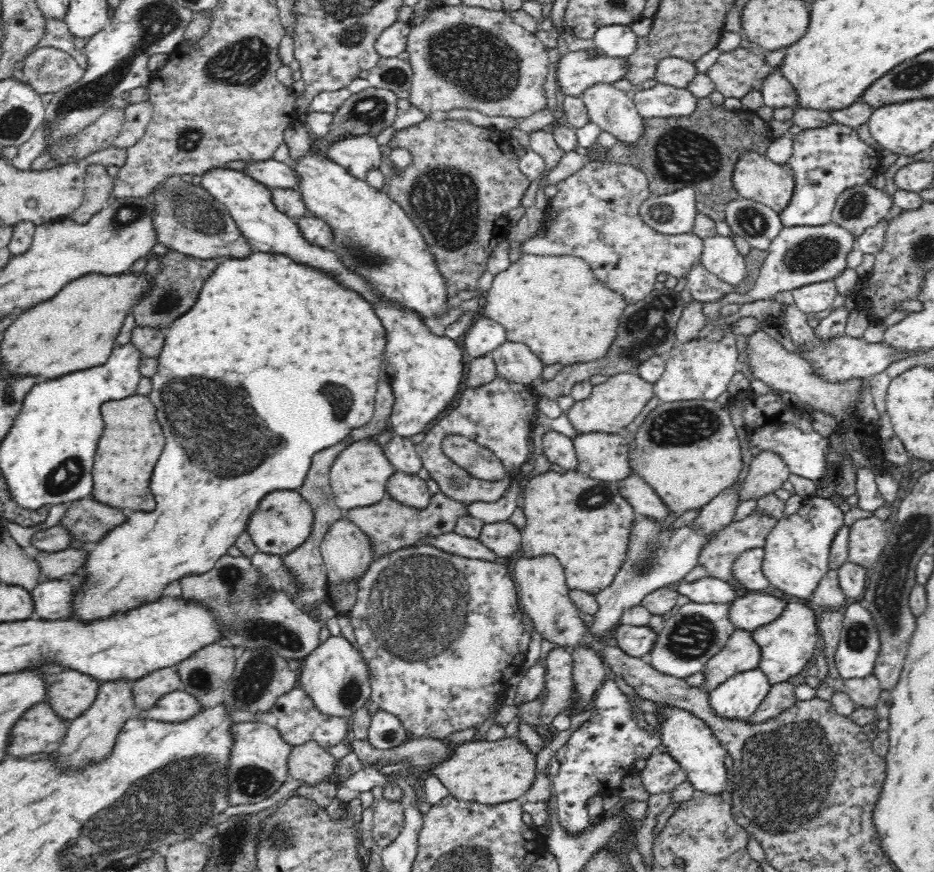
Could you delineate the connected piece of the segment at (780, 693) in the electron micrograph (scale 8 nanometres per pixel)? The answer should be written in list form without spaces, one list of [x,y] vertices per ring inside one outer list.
[[[788,682],[771,686],[768,695],[762,704],[750,715],[748,723],[762,724],[764,721],[777,717],[782,711],[796,704],[794,688]]]

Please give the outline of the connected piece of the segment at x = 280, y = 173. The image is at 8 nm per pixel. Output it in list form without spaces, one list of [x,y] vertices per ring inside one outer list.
[[[274,159],[250,163],[244,171],[270,189],[283,188],[298,191],[301,185],[301,178],[293,170],[293,165],[288,166]]]

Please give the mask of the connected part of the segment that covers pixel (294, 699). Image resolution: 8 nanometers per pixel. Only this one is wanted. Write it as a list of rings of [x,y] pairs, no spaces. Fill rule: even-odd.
[[[298,687],[279,696],[270,711],[276,717],[276,725],[274,727],[278,729],[284,742],[292,747],[316,741],[320,743],[322,748],[327,749],[331,746],[336,746],[340,740],[348,737],[348,722],[351,720],[346,717],[328,716],[318,711],[310,696]]]

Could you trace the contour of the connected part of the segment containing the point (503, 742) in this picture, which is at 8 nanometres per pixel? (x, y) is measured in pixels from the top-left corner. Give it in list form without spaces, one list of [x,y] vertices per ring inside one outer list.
[[[504,737],[494,742],[473,739],[453,746],[450,756],[438,762],[432,774],[446,786],[453,799],[495,805],[523,798],[536,776],[536,755],[518,738]]]

